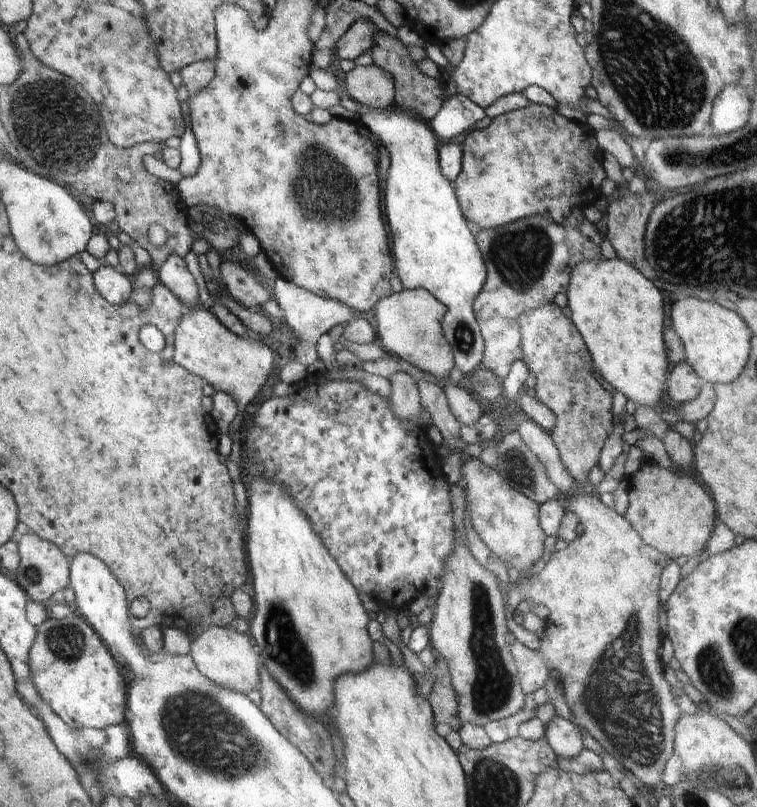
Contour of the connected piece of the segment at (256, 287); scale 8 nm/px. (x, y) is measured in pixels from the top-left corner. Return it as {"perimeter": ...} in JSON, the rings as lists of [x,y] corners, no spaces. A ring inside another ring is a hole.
{"perimeter":[[[223,259],[219,268],[221,280],[219,287],[226,294],[247,309],[262,310],[262,305],[274,299],[272,291],[260,284],[251,271],[240,264]]]}

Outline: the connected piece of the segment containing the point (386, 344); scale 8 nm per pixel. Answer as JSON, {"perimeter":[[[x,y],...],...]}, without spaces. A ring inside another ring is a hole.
{"perimeter":[[[403,289],[380,299],[375,304],[375,309],[377,342],[386,354],[397,360],[402,358],[414,368],[427,372],[438,380],[441,378],[447,381],[450,370],[455,366],[455,360],[441,327],[445,306],[427,290]]]}

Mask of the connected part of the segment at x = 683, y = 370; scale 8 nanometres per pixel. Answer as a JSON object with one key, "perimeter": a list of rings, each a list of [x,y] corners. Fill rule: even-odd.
{"perimeter":[[[684,360],[672,366],[665,386],[672,403],[679,406],[697,397],[703,383],[701,376]]]}

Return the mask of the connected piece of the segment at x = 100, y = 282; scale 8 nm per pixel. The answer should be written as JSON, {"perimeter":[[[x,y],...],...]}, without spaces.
{"perimeter":[[[105,263],[94,272],[94,282],[97,290],[114,306],[128,302],[134,291],[133,284],[120,269]]]}

